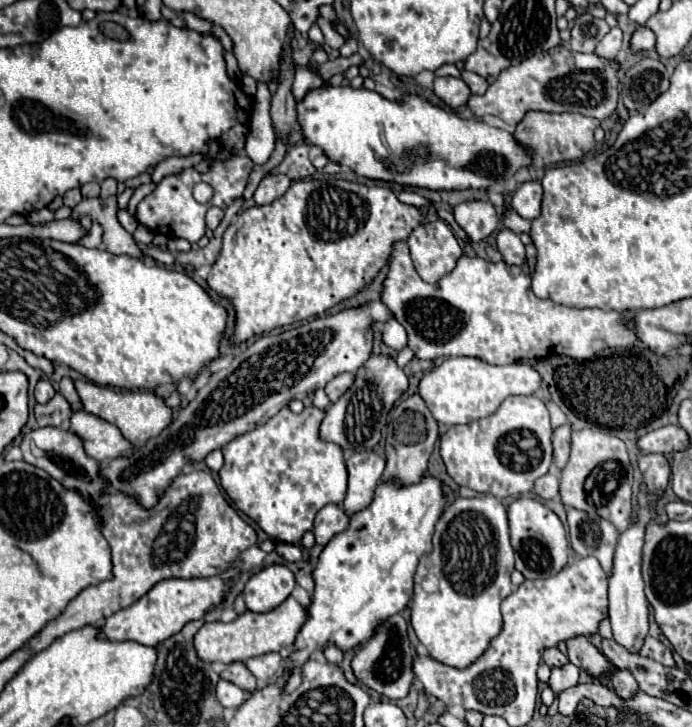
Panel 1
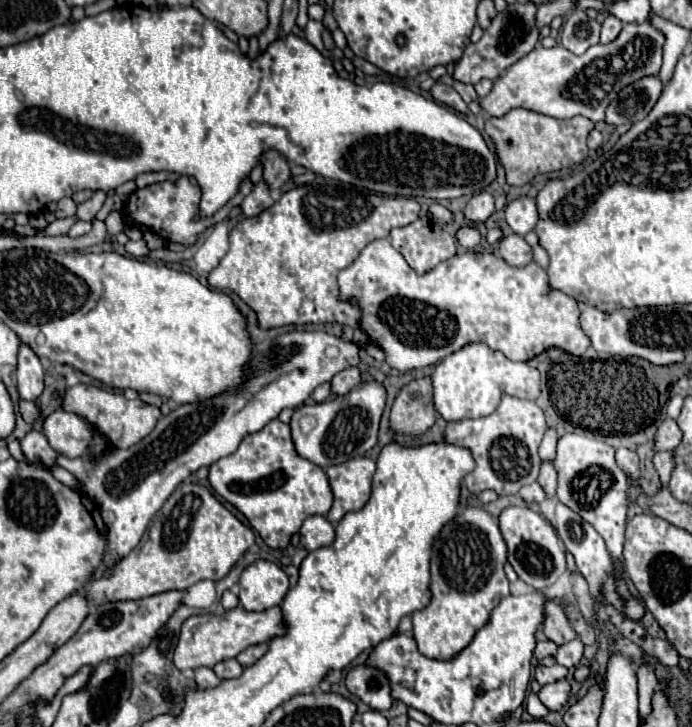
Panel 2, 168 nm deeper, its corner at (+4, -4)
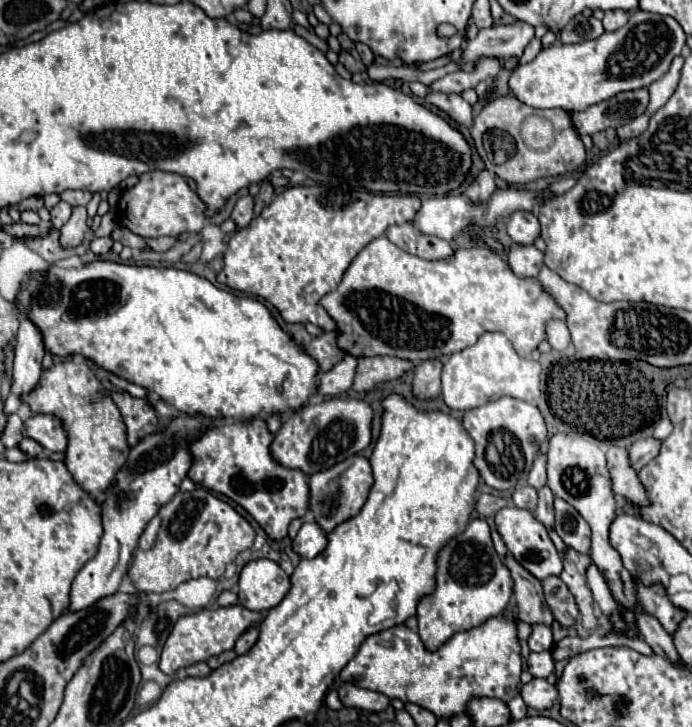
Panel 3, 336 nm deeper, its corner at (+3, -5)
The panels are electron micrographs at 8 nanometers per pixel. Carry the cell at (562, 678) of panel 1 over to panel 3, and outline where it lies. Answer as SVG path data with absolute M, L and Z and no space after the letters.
M541 651L541 653L531 653L527 659L527 671L533 677L539 679L547 679L553 673L553 659L549 651Z

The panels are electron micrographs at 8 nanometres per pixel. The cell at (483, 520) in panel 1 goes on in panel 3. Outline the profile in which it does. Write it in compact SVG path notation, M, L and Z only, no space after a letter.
M471 519L465 531L453 537L437 555L437 589L417 605L419 637L427 651L437 651L461 629L473 629L489 617L501 615L513 593L509 569L493 549L491 529L485 519Z

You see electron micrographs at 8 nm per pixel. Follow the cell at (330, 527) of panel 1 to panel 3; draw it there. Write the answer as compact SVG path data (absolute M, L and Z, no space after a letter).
M303 523L297 537L293 539L293 551L301 557L313 559L327 547L327 535L317 523Z

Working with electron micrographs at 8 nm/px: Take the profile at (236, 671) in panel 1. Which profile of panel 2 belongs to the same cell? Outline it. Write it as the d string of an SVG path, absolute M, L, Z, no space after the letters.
M236 658L222 660L222 662L218 662L212 670L216 672L216 676L218 676L220 680L226 680L226 678L238 678L238 676L242 674L242 666L236 662Z

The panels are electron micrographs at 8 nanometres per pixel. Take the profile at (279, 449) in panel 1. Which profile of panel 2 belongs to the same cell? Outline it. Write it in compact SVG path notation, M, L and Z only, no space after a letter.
M270 420L262 430L244 436L234 454L224 456L210 466L208 482L216 494L220 494L224 500L236 506L248 518L252 528L262 536L262 540L270 548L286 548L290 544L290 536L300 530L302 522L308 516L326 516L332 506L332 490L328 486L324 470L320 470L320 466L312 466L312 462L300 458L296 450L292 450L290 426L280 420Z

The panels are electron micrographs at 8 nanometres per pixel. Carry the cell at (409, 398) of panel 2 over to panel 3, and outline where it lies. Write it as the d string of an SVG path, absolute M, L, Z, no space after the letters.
M435 359L423 361L415 369L413 395L417 399L435 399L441 393L441 363Z

